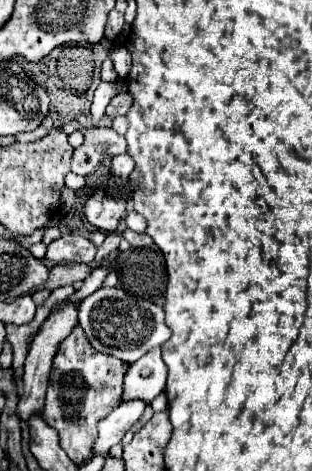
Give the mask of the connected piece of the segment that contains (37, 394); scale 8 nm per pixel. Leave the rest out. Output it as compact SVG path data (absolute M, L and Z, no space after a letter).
M64 304L60 310L54 310L42 324L40 332L36 334L36 338L32 340L30 352L26 356L24 362L24 392L18 398L16 404L16 416L22 422L28 422L32 416L40 414L44 408L44 396L46 396L46 386L50 380L50 366L52 366L52 358L54 358L54 350L58 350L58 342L62 342L62 338L66 338L66 334L70 334L70 330L78 324L78 308L74 304Z

